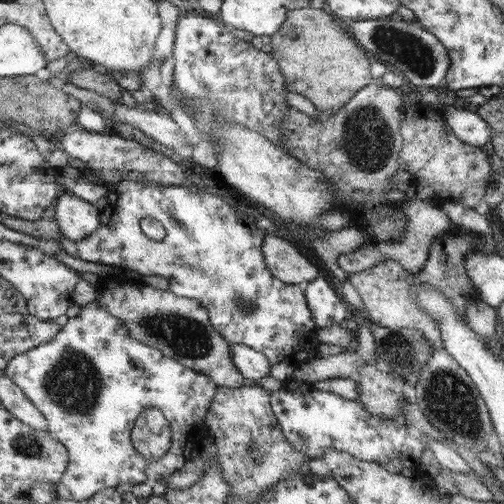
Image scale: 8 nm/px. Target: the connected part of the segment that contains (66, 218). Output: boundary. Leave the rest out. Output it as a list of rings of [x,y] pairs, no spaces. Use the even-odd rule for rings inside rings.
[[[65,192],[54,205],[62,234],[80,241],[91,236],[101,226],[97,206],[76,194]]]

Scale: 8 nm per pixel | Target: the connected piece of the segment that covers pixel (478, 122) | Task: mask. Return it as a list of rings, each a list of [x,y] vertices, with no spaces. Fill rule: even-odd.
[[[443,108],[451,130],[465,143],[482,147],[492,142],[492,126],[478,112],[463,108]]]

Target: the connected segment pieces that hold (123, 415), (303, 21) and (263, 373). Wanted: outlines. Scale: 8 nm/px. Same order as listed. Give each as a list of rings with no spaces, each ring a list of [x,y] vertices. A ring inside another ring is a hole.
[[[98,300],[83,306],[80,314],[69,320],[55,340],[17,355],[3,374],[24,390],[29,400],[47,417],[51,435],[68,449],[70,465],[56,488],[59,497],[77,502],[87,500],[106,488],[153,483],[182,471],[191,458],[196,429],[204,425],[219,388],[209,376],[135,340],[129,327],[113,316],[109,309],[103,308]],[[146,408],[163,411],[173,431],[170,452],[158,461],[150,461],[139,454],[133,444],[134,426]]]
[[[309,6],[289,12],[287,20],[272,36],[272,53],[286,76],[288,90],[312,100],[319,112],[329,116],[337,115],[373,80],[374,57],[347,28],[345,20],[333,12]]]
[[[233,344],[233,360],[235,367],[247,380],[260,381],[270,377],[271,361],[265,354],[254,350],[247,344]]]

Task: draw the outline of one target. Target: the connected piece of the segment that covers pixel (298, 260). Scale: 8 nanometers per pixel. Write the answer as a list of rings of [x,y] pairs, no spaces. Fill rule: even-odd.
[[[270,234],[262,246],[266,265],[274,275],[287,284],[310,283],[319,278],[319,268],[311,264],[291,242]]]

